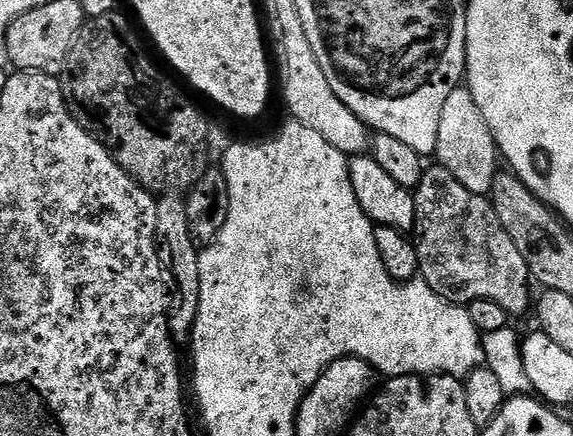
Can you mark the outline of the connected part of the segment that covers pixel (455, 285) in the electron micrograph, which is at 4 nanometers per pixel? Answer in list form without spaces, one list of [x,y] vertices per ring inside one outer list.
[[[439,163],[426,168],[413,191],[415,247],[419,251],[420,278],[446,304],[468,306],[475,299],[491,299],[512,318],[526,313],[533,303],[531,275],[519,247],[503,228],[492,200],[469,191]]]

